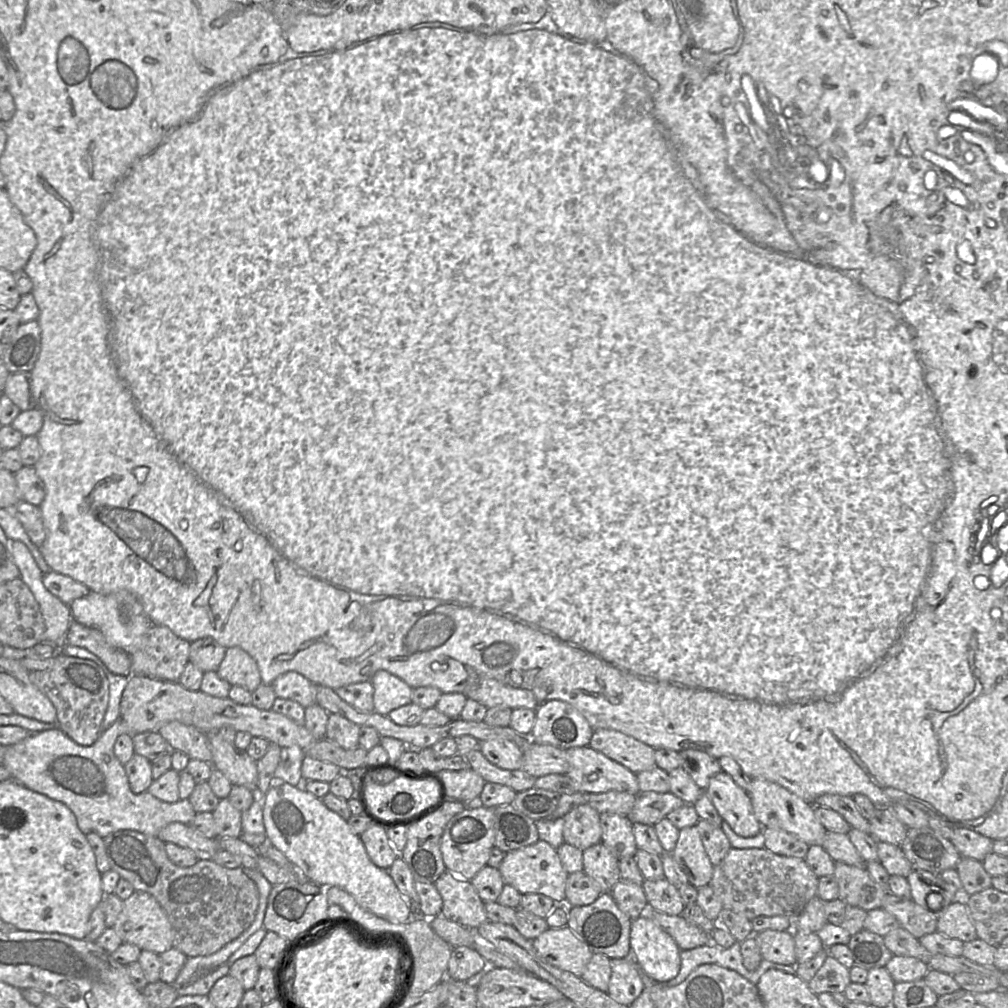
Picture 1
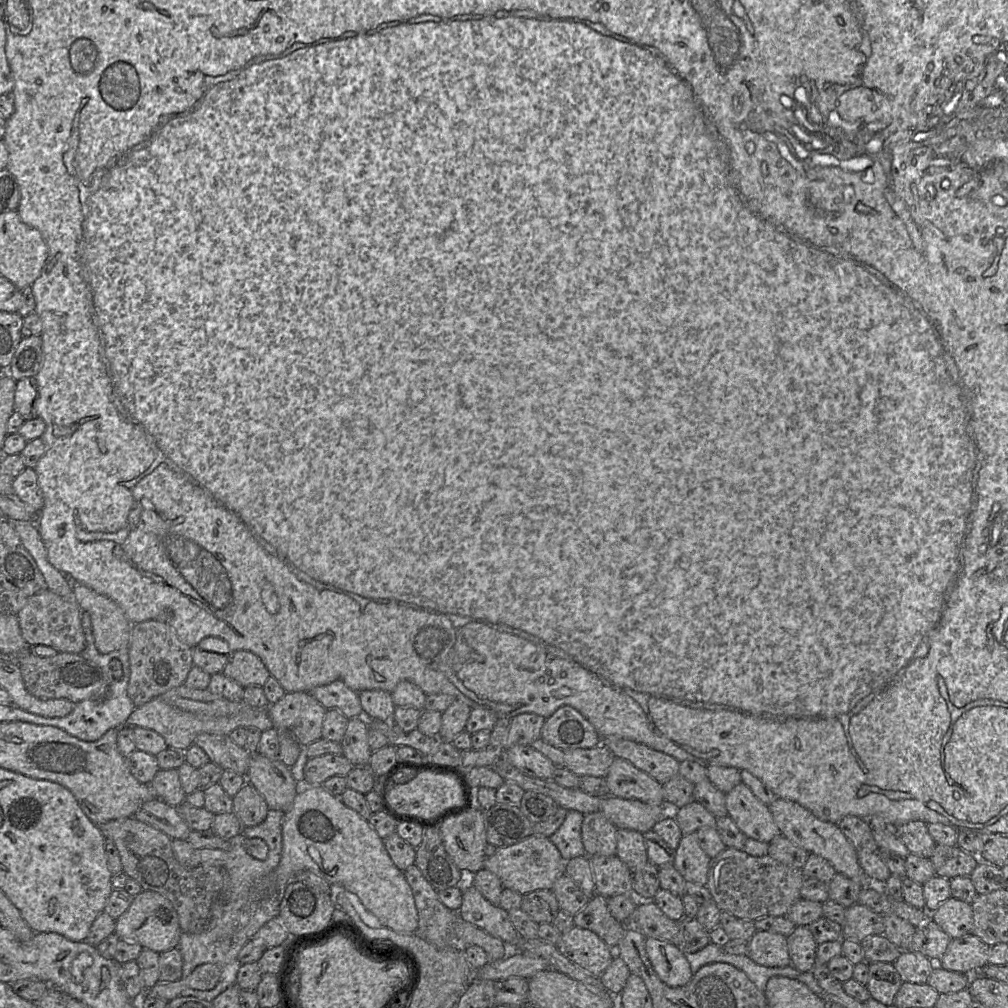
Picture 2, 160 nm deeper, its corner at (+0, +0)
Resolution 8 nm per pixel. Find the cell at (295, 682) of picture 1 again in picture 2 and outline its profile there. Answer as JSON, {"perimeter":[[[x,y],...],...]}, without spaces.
{"perimeter":[[[342,681],[316,687],[308,693],[327,710],[337,710],[349,720],[364,718],[358,692],[351,690]]]}

